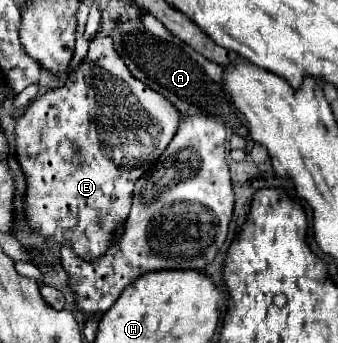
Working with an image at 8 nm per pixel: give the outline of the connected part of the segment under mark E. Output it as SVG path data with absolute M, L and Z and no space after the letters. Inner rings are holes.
M96 33L92 37L92 41L88 43L88 55L84 57L82 65L68 75L66 85L60 87L60 89L48 91L48 93L40 95L40 97L36 97L36 101L26 109L26 113L16 123L16 153L18 153L18 161L20 161L20 165L22 165L24 173L26 173L26 179L28 179L28 191L26 191L26 221L28 221L28 225L34 231L40 231L42 235L56 237L60 243L70 243L76 249L76 253L80 253L80 257L84 257L86 261L88 259L98 259L100 255L106 253L108 239L110 239L112 231L118 225L122 225L126 221L128 213L130 213L132 206L132 193L130 191L132 191L136 179L142 177L142 173L148 171L152 167L152 163L164 153L164 147L176 135L178 125L180 125L180 111L166 97L162 97L160 93L152 91L148 85L144 85L142 81L138 81L128 71L128 67L124 65L124 61L120 59L120 55L114 49L112 37L102 35L102 33Z

